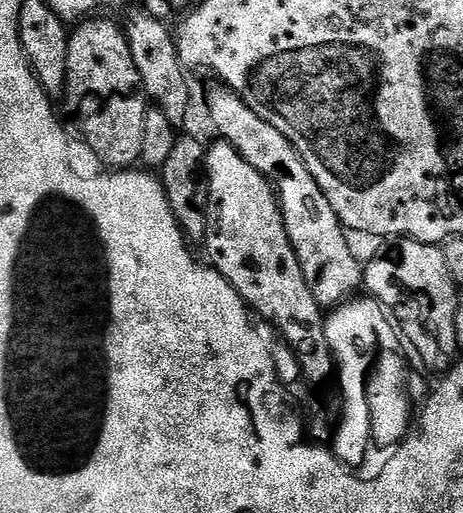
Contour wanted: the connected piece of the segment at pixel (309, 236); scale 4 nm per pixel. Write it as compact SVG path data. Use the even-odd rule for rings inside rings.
M216 86L209 92L209 120L217 127L220 139L230 144L248 164L255 166L259 174L269 179L275 186L277 203L281 206L283 222L287 230L287 238L291 238L291 246L295 250L295 258L299 258L299 270L303 270L303 278L307 282L307 290L315 298L322 309L332 310L349 300L362 287L362 261L357 261L353 248L349 245L347 229L341 223L339 214L335 214L335 206L327 202L327 194L319 190L319 182L307 170L303 158L293 144L275 126L263 122L255 110L251 110L240 96L236 96L229 88Z

